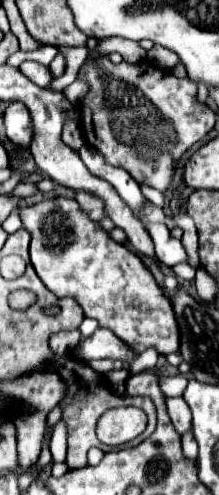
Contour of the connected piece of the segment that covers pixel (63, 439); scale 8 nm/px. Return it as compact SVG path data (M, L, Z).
M57 422L53 428L53 436L51 436L51 454L53 454L53 462L65 462L65 452L67 452L67 424Z

